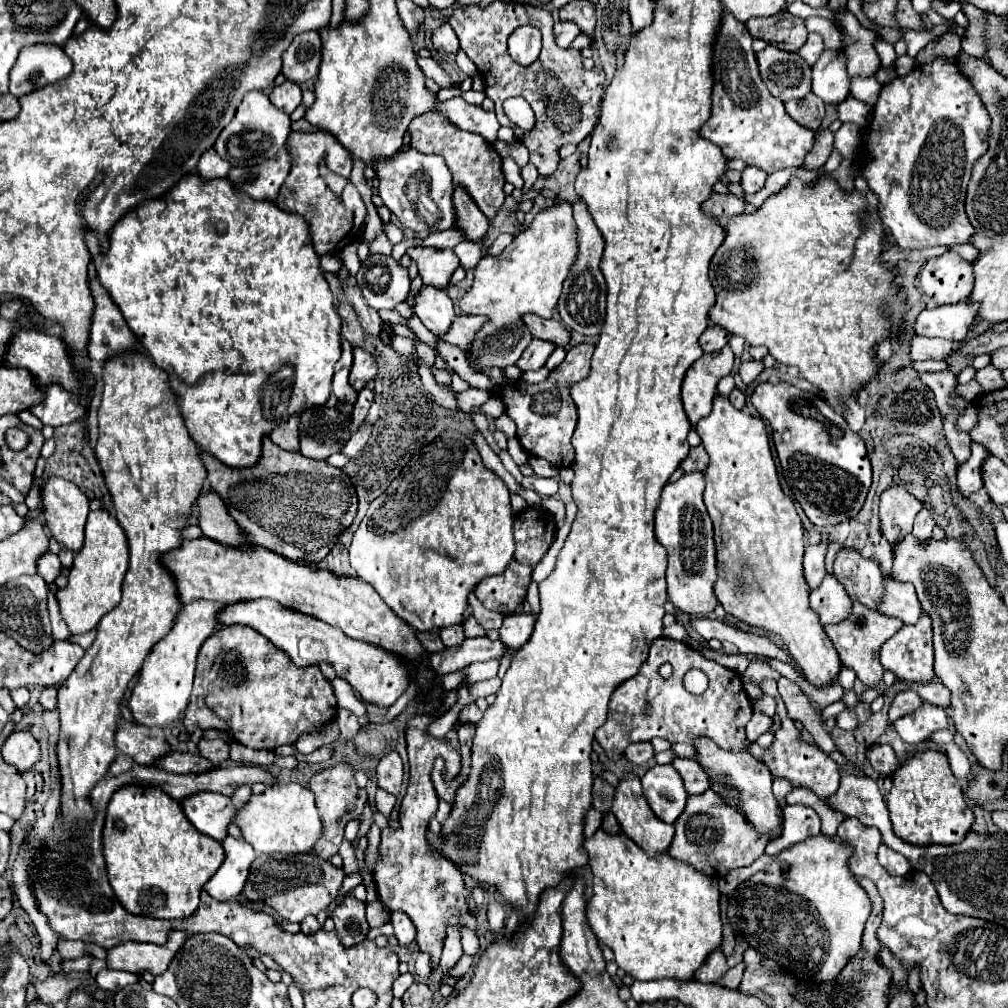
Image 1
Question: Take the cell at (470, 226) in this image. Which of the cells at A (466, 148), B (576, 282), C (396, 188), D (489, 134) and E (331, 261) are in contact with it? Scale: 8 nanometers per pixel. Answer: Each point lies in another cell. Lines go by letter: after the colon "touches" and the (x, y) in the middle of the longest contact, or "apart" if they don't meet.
A: touches (473, 201)
B: apart
C: touches (453, 206)
D: apart
E: apart

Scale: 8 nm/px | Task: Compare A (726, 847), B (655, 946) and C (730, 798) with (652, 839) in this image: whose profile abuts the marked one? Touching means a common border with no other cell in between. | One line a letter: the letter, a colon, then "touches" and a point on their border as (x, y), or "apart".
A: touches (672, 838)
B: touches (641, 847)
C: apart

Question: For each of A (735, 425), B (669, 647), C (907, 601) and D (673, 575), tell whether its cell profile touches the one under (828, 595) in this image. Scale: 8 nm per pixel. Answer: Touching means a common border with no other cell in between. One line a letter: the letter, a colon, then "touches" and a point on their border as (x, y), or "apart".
A: touches (812, 609)
B: apart
C: apart
D: apart

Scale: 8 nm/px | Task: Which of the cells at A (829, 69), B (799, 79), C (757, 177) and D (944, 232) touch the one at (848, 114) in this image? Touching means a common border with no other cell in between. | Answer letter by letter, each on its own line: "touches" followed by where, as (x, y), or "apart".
A: touches (843, 99)
B: apart
C: apart
D: touches (870, 118)

